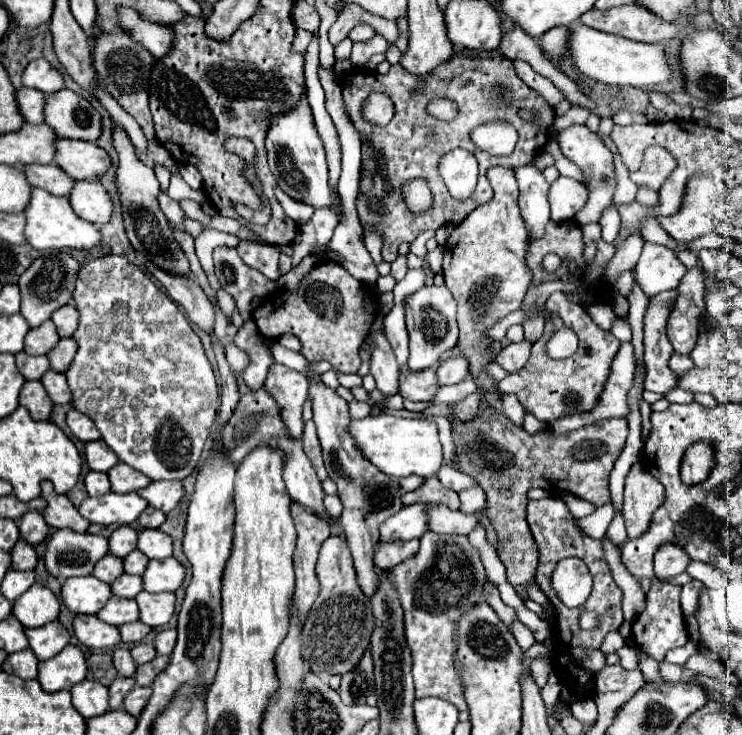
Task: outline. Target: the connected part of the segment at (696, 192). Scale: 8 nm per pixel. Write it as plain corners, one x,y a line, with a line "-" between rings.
693,175
685,185
685,199
681,201
681,211
673,217
657,219
657,223
681,243
689,243
703,233
708,233
709,227
705,220
705,206
708,191
711,190
712,177
707,175

